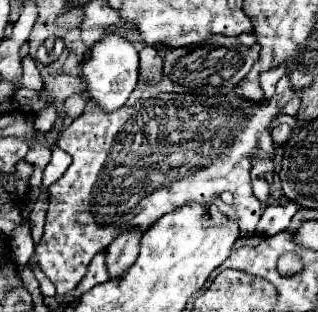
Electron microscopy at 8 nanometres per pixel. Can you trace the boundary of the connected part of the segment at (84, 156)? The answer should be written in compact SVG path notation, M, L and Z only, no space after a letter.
M284 74L284 78L282 78L282 80L278 82L278 86L276 86L276 96L272 96L272 98L268 98L268 100L260 100L260 102L240 98L238 94L208 96L208 98L206 98L206 96L172 96L172 94L158 94L156 98L138 100L134 106L124 106L124 108L120 108L120 110L116 110L116 112L100 112L98 108L94 108L92 102L86 102L84 112L82 112L78 118L74 118L74 122L72 122L68 128L64 128L64 132L62 132L62 136L60 136L58 146L60 146L62 150L66 150L74 160L72 160L70 168L64 172L64 176L62 176L60 180L56 180L56 184L52 184L50 190L48 190L48 202L50 202L50 204L48 204L48 214L46 214L44 236L42 236L40 244L36 246L36 252L34 252L34 256L30 258L28 266L40 264L40 268L44 270L44 274L46 274L46 276L52 280L52 284L56 286L56 294L58 294L58 296L70 294L70 292L78 286L78 282L84 278L86 268L88 268L92 256L94 256L98 250L106 248L106 246L112 242L110 238L106 238L106 240L102 238L102 230L104 230L104 228L108 228L108 226L114 226L114 228L132 228L132 226L138 226L140 230L146 230L146 228L150 228L160 216L164 216L164 214L176 210L178 206L184 206L184 204L188 204L188 202L192 202L192 200L194 200L194 202L208 204L208 202L212 200L214 194L220 194L220 192L226 192L226 190L234 194L234 204L227 205L224 202L218 202L218 208L220 208L228 218L234 218L234 222L238 222L240 234L242 234L242 236L254 234L254 228L256 228L256 224L258 224L258 220L260 220L260 214L262 214L262 204L258 202L258 198L256 198L254 192L252 192L252 176L250 176L252 164L254 164L256 160L274 160L274 158L276 158L278 146L276 146L276 142L272 140L272 128L276 126L276 118L282 114L282 108L284 108L296 94L298 94L298 90L294 88L294 84L292 84L292 80L290 80L290 74Z

